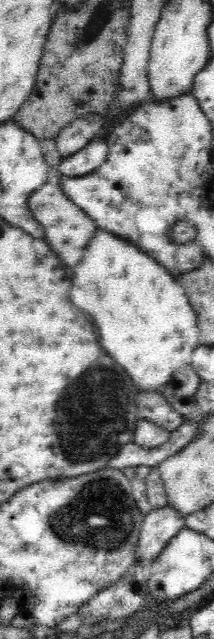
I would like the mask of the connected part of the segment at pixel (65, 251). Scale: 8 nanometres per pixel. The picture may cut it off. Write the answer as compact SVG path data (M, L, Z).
M53 180L38 186L38 189L27 197L26 205L31 217L44 228L46 243L52 247L52 251L58 251L64 265L70 265L70 267L78 265L79 259L82 259L86 242L94 233L95 223L64 195L57 182Z

